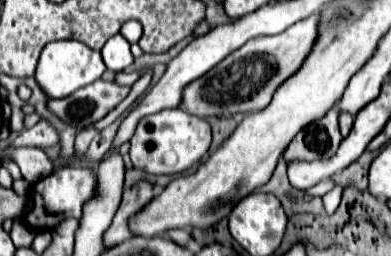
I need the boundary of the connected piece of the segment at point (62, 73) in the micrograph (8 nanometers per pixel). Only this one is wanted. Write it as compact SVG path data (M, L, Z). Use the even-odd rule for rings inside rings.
M61 40L61 42L49 42L43 48L39 64L37 64L35 80L39 82L39 86L43 88L43 92L49 98L65 98L65 96L73 94L75 90L99 80L105 70L107 68L105 68L99 52L87 48L85 44L81 44L77 40Z

